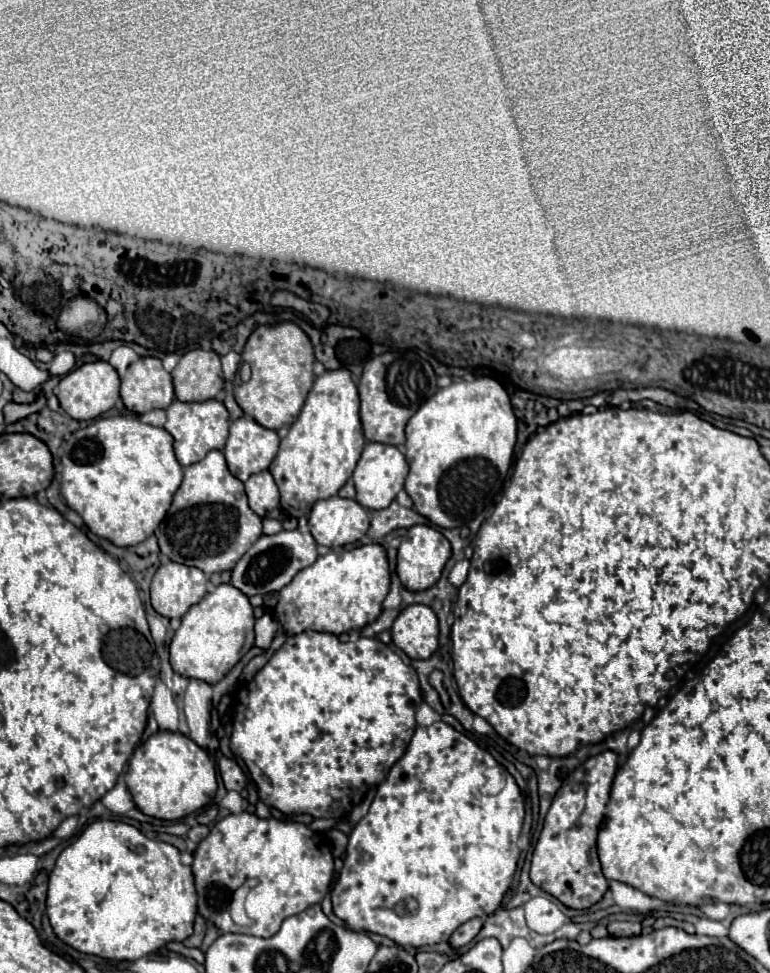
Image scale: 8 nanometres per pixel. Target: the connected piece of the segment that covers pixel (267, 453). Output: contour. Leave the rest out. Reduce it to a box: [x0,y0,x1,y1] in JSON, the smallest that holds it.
[225,416,279,482]

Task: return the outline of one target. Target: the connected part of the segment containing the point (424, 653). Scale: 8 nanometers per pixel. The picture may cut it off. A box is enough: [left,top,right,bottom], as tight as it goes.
[391,606,439,660]

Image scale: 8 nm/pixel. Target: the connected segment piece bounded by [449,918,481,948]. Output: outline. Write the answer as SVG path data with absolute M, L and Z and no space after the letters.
M479 918L469 920L467 924L459 926L459 928L453 932L453 936L449 938L449 946L451 946L451 948L461 948L461 946L469 944L469 942L477 936L479 930L481 930L481 920L479 920Z

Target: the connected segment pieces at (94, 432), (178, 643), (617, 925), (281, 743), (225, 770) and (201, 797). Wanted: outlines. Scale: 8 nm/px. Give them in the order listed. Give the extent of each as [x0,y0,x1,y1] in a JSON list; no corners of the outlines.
[[61,416,183,548],[169,584,253,684],[607,921,642,937],[231,630,423,820],[219,758,247,792],[125,732,217,820]]

